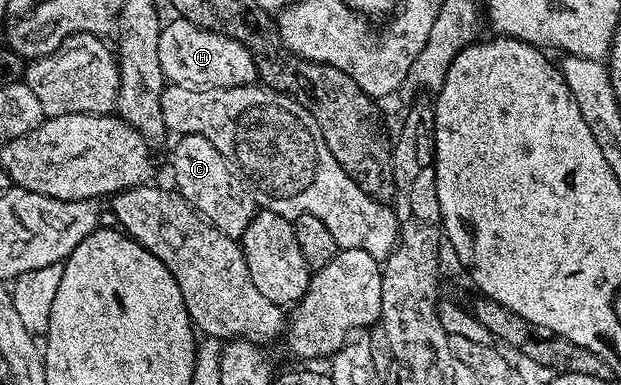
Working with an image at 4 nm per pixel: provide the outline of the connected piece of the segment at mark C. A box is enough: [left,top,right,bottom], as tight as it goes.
[173,134,255,239]

